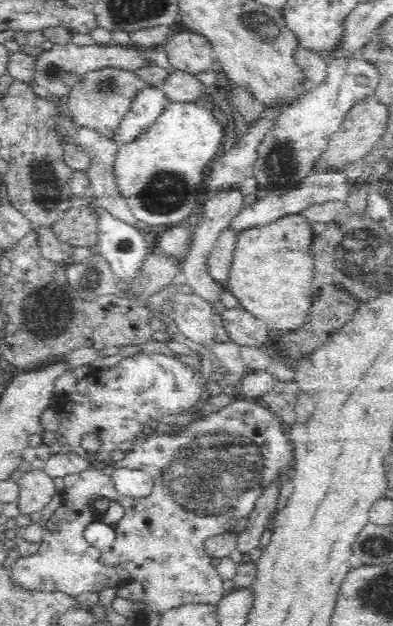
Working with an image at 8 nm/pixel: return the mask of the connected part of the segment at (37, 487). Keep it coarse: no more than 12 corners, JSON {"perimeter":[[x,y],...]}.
{"perimeter":[[44,470],[28,471],[16,485],[24,515],[40,512],[58,492]]}

